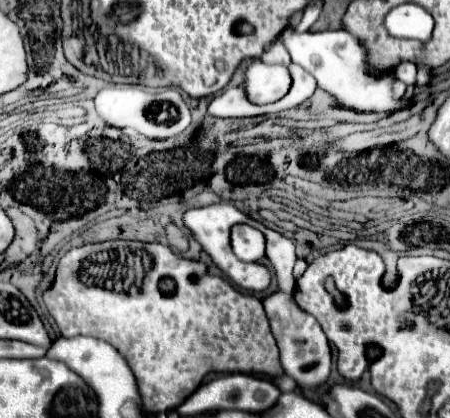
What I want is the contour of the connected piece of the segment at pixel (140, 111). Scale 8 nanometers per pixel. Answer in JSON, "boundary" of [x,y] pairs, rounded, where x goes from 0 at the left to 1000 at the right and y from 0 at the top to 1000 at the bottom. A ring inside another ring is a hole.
{"boundary":[[[242,203],[242,208],[229,208],[216,222],[211,261],[247,304],[264,304],[264,309],[291,304],[291,309],[318,318],[331,333],[389,328],[389,323],[407,318],[420,304],[420,294],[424,294],[424,266],[420,266],[416,246],[407,242],[402,222],[389,218],[389,213],[371,213],[371,218],[358,218],[358,222],[327,222],[327,218],[304,213],[300,203]],[[362,251],[384,251],[398,266],[398,280],[389,289],[380,289],[380,294],[353,289],[349,270],[358,266]]]}

